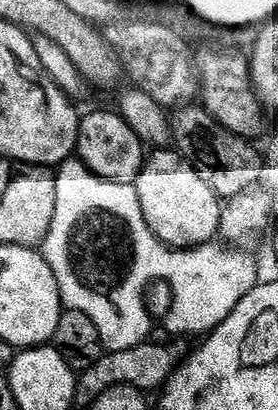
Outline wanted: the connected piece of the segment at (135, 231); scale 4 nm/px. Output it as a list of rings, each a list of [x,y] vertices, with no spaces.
[[[79,158],[64,161],[56,173],[57,209],[42,253],[57,279],[58,290],[66,307],[89,317],[99,329],[100,341],[107,352],[120,352],[144,343],[151,332],[151,316],[143,301],[143,291],[154,280],[164,280],[171,287],[171,309],[167,312],[167,328],[171,332],[203,332],[210,334],[225,319],[223,296],[232,305],[239,304],[246,292],[260,283],[259,268],[251,256],[234,256],[227,246],[218,248],[212,242],[198,248],[176,250],[151,233],[145,222],[141,202],[132,183],[104,180],[90,172]]]

